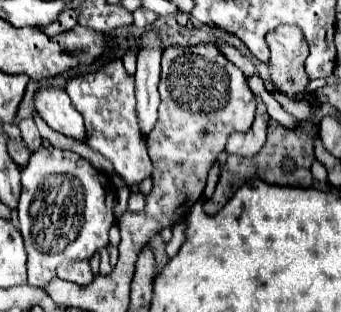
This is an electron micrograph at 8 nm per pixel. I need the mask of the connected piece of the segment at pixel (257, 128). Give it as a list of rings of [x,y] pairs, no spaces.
[[[268,113],[256,115],[254,125],[246,133],[232,133],[226,145],[228,155],[238,155],[238,157],[252,157],[256,155],[266,141],[266,121]]]

